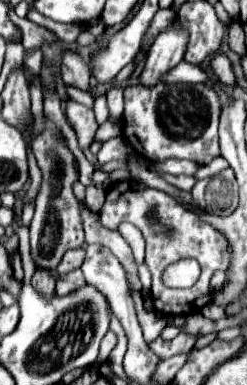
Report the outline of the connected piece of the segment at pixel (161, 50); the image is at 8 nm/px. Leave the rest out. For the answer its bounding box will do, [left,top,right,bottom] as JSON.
[140,29,188,89]

